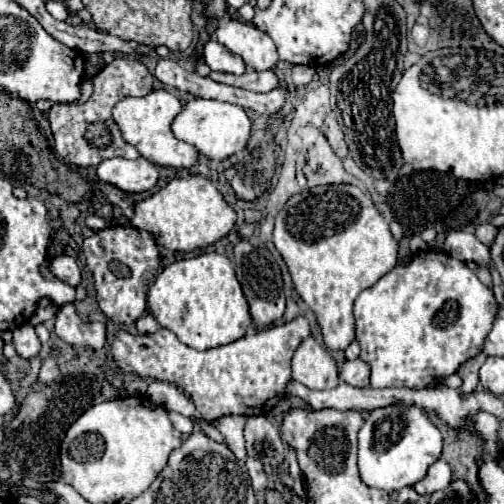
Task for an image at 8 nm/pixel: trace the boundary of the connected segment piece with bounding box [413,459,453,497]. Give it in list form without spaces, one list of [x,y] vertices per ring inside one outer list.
[[[439,459],[439,461],[435,461],[435,463],[429,467],[427,477],[425,477],[423,481],[415,483],[415,485],[413,485],[413,489],[415,489],[419,495],[429,497],[431,493],[441,491],[443,487],[447,487],[447,485],[451,483],[451,477],[453,477],[451,467],[449,467],[443,459]]]

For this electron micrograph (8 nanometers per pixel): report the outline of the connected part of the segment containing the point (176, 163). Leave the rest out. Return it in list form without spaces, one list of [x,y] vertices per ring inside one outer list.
[[[159,89],[159,91],[151,91],[145,97],[125,97],[123,101],[115,105],[113,119],[119,125],[123,139],[135,145],[145,159],[149,159],[155,165],[181,169],[181,167],[193,167],[199,161],[199,151],[193,145],[179,141],[171,131],[171,123],[179,115],[181,109],[183,105],[177,95],[165,89]]]

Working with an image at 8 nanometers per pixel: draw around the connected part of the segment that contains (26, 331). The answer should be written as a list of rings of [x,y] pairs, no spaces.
[[[23,323],[21,327],[17,327],[13,331],[13,345],[15,345],[15,351],[21,359],[37,357],[39,349],[41,349],[41,343],[35,335],[35,327],[31,323]]]

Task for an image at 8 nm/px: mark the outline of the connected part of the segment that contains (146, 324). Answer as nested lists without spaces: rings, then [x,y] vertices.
[[[145,313],[143,317],[139,317],[135,325],[137,325],[139,333],[155,333],[159,329],[159,323],[151,313]]]

